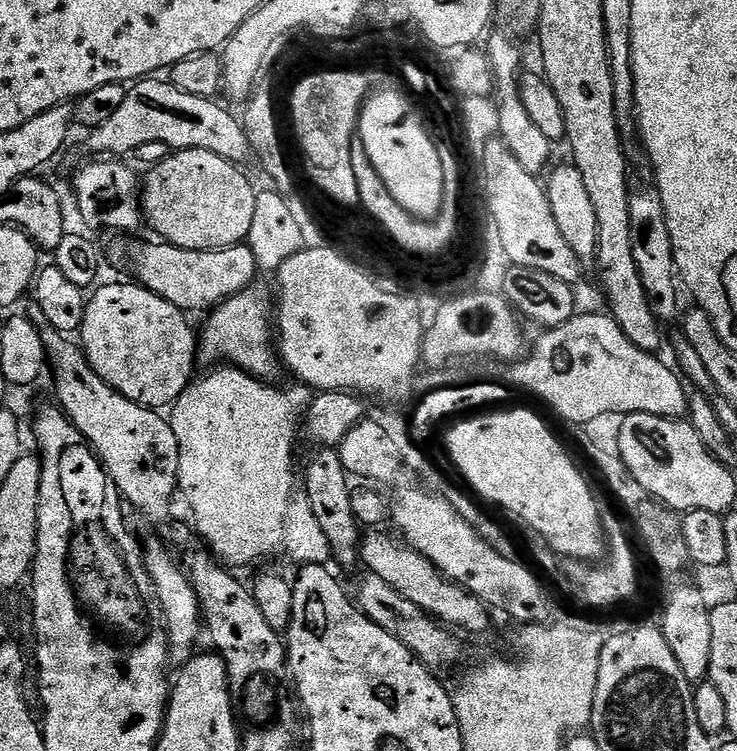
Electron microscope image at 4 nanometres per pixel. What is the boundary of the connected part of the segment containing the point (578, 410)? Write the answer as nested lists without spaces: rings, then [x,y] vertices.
[[[581,311],[579,314],[572,316],[567,322],[560,324],[556,328],[547,329],[547,331],[543,333],[544,337],[542,337],[541,340],[533,346],[532,353],[530,353],[530,348],[530,351],[523,358],[509,363],[507,365],[507,383],[511,385],[513,389],[519,390],[519,388],[525,388],[526,391],[533,392],[538,399],[545,400],[545,402],[548,403],[549,406],[552,407],[562,419],[569,420],[570,423],[577,424],[577,426],[587,424],[592,418],[597,418],[600,414],[614,414],[615,412],[623,414],[641,412],[642,414],[673,418],[683,417],[688,411],[688,402],[690,399],[689,393],[684,393],[684,388],[686,389],[685,381],[681,379],[675,371],[672,373],[671,370],[659,360],[661,358],[659,355],[642,350],[638,346],[634,346],[634,342],[630,342],[630,338],[626,338],[626,334],[622,330],[622,326],[618,326],[618,322],[613,318],[613,316],[610,314],[603,314],[604,316],[599,316],[596,312],[583,312],[584,311]]]

